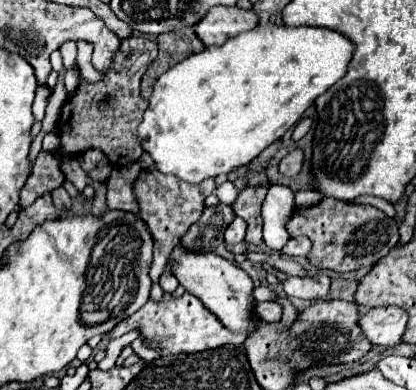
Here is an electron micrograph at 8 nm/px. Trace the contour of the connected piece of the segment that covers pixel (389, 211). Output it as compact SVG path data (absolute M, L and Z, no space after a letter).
M360 197L360 199L354 199L354 201L350 201L350 203L352 203L352 205L362 205L362 203L368 203L368 205L374 205L374 207L382 209L386 215L394 217L394 207L392 207L388 201L378 199L378 197Z

